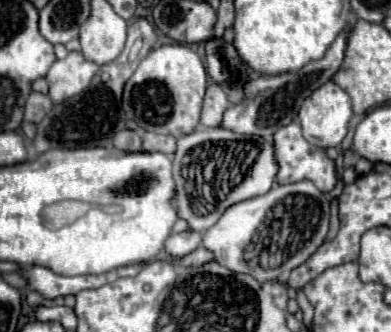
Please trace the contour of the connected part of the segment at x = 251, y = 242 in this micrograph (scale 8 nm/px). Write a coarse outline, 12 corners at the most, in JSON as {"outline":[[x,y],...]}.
{"outline":[[312,182],[230,206],[202,246],[258,282],[326,240],[330,202]]}

